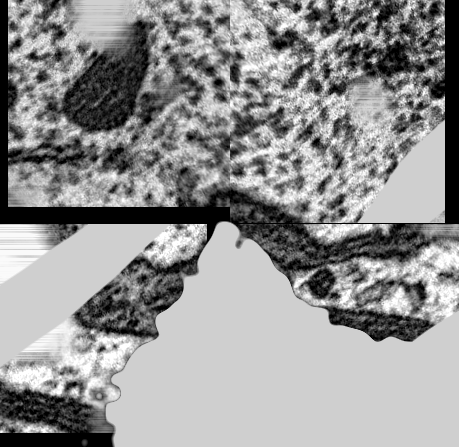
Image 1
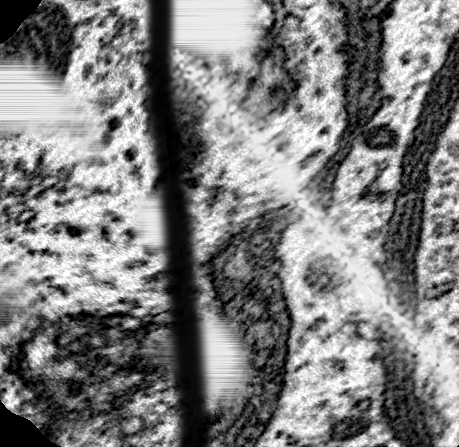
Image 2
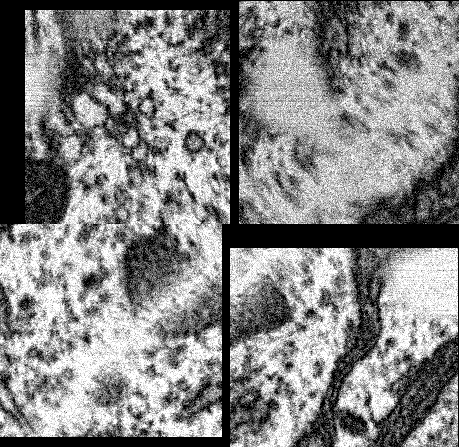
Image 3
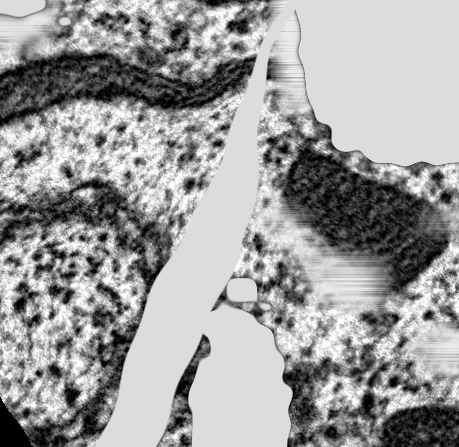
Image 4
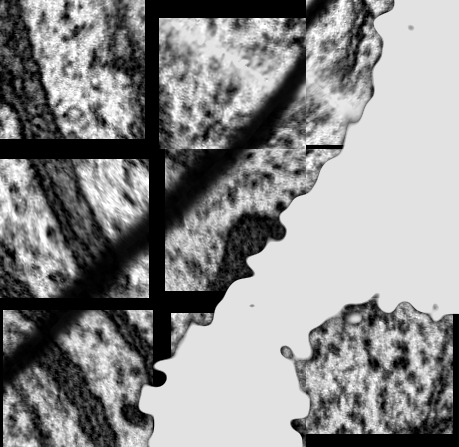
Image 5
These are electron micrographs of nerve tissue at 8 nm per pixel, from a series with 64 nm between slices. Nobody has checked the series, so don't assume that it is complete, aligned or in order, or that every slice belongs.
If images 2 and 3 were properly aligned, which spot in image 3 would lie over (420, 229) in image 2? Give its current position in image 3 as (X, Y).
(435, 385)

